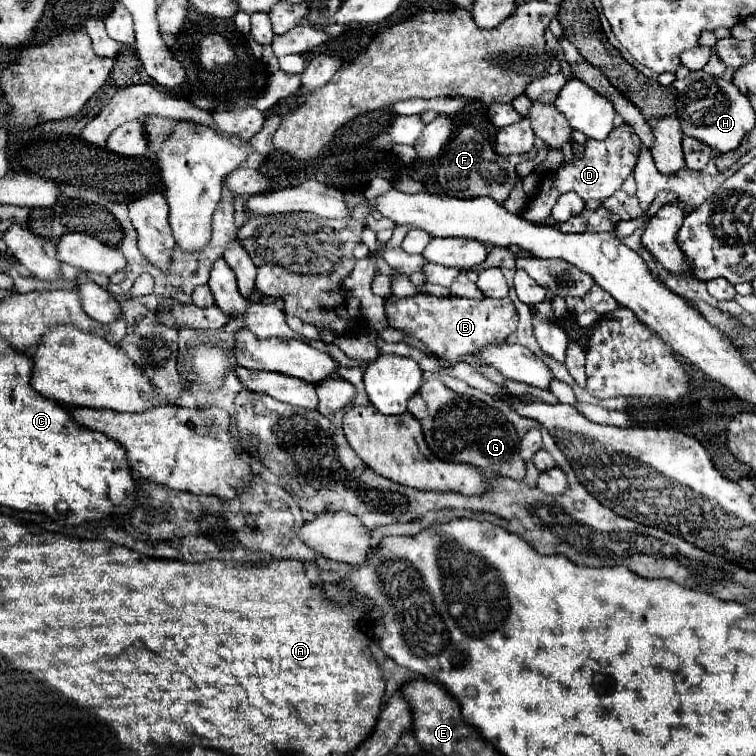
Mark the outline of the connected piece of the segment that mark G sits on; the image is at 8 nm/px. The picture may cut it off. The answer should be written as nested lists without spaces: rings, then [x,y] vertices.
[[[428,378],[424,380],[422,388],[408,400],[408,412],[420,420],[426,444],[440,460],[464,462],[476,466],[484,474],[524,480],[526,466],[518,452],[520,438],[500,410],[472,396],[458,396],[438,378]]]

